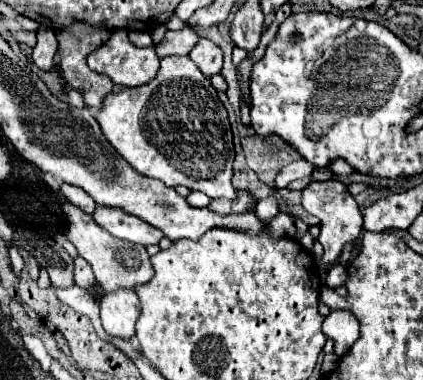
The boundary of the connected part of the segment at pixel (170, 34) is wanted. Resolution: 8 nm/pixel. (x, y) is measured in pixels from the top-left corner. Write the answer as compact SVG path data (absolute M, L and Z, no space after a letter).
M191 27L179 29L179 31L167 31L163 41L155 45L157 55L169 57L169 55L187 55L191 51L191 47L197 43L197 33Z

